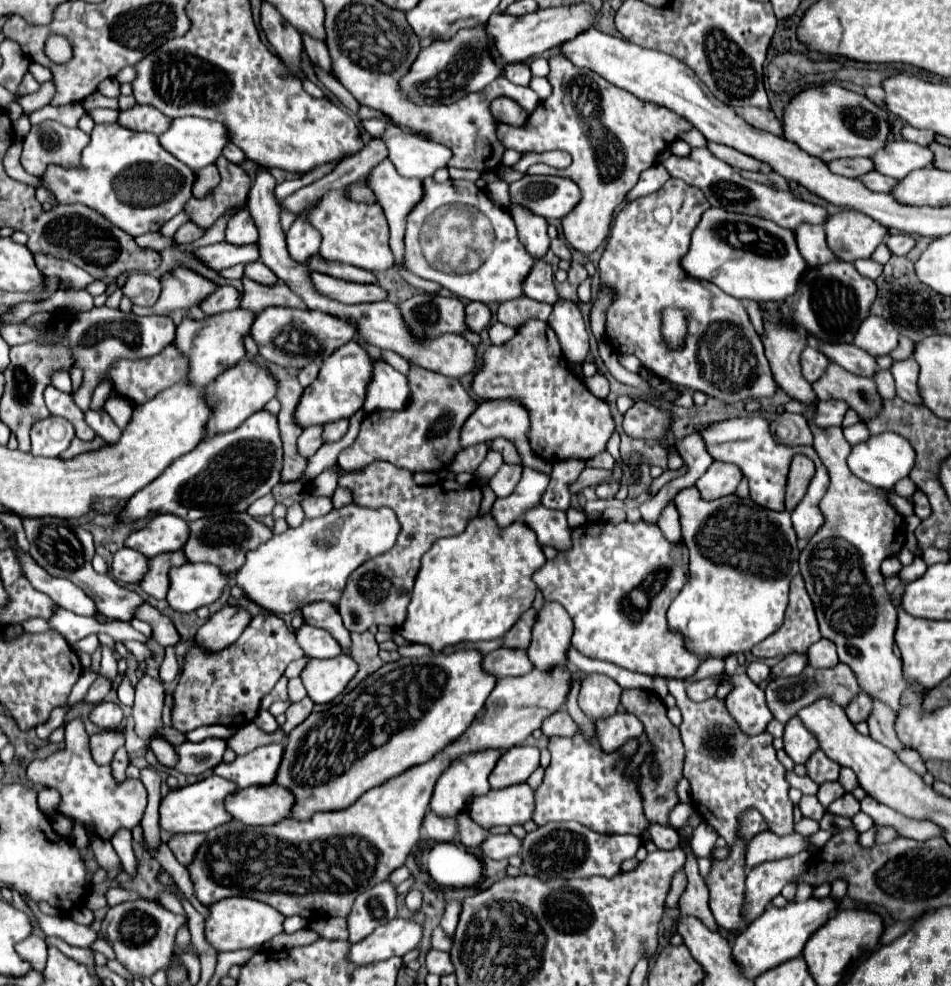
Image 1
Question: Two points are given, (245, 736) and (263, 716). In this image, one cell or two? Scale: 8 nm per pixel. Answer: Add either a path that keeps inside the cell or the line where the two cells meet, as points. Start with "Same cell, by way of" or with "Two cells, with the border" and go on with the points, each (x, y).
Two cells, with the border (253, 722), (256, 725), (258, 725), (260, 729), (263, 729), (268, 733), (273, 733), (276, 729), (279, 729), (280, 727)

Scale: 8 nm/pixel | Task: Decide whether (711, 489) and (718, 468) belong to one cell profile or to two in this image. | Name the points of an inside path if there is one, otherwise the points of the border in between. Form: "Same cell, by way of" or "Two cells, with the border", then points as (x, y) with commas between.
Same cell, by way of (712, 478)

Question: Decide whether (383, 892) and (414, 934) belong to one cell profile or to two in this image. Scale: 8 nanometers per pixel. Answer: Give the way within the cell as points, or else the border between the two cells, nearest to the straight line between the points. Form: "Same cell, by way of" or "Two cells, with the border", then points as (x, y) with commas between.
Two cells, with the border (348, 945), (365, 939), (376, 927), (393, 921), (399, 915)

